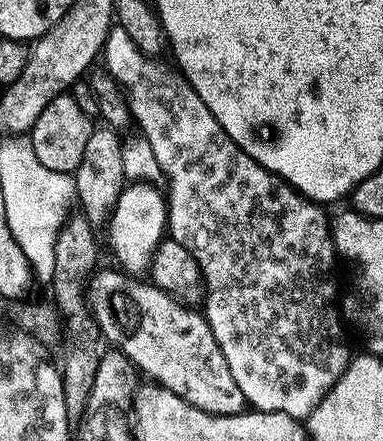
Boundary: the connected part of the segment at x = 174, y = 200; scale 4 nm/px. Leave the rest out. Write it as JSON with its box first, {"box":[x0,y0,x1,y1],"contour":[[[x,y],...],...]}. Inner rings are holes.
{"box":[102,25,353,420],"contour":[[[113,25],[108,32],[108,38],[104,41],[102,51],[102,62],[109,74],[119,83],[127,95],[129,108],[132,112],[135,125],[140,125],[139,133],[149,142],[153,148],[154,159],[157,161],[157,168],[161,175],[167,180],[166,205],[168,207],[167,233],[171,241],[182,244],[192,253],[194,260],[200,265],[200,277],[202,279],[202,290],[205,296],[202,300],[202,311],[214,332],[214,338],[222,348],[222,356],[226,356],[226,364],[230,364],[230,376],[234,376],[234,382],[238,388],[242,388],[242,396],[249,407],[265,410],[266,412],[282,412],[292,418],[301,420],[307,419],[309,414],[314,412],[314,408],[330,392],[332,385],[344,375],[344,369],[352,361],[353,351],[348,351],[348,338],[344,335],[344,322],[340,319],[340,310],[336,307],[336,261],[338,255],[336,245],[332,242],[332,228],[330,218],[324,215],[325,207],[321,203],[312,201],[305,194],[300,194],[296,187],[289,186],[283,178],[277,174],[272,174],[253,160],[245,150],[238,148],[234,140],[230,140],[228,133],[214,120],[210,108],[202,104],[198,92],[179,69],[171,65],[163,66],[156,62],[155,57],[146,55],[137,48],[126,36],[126,28]]]}

